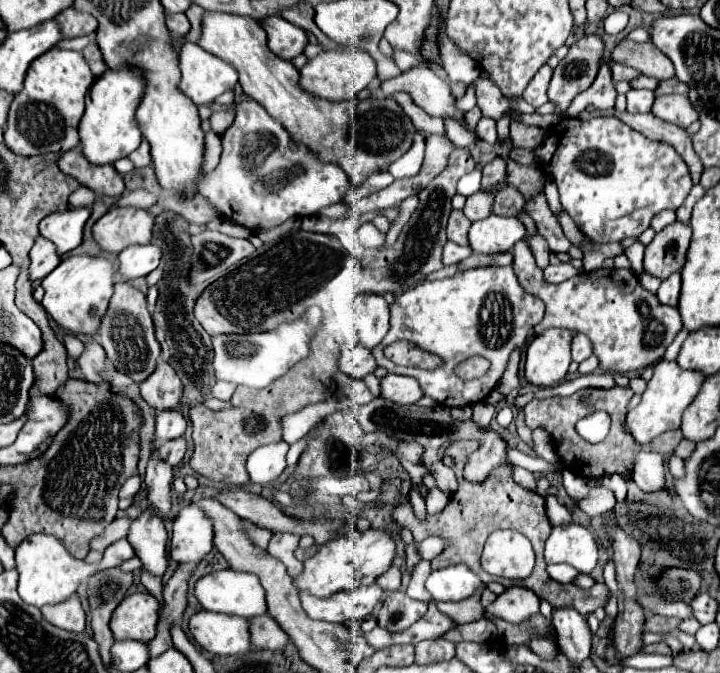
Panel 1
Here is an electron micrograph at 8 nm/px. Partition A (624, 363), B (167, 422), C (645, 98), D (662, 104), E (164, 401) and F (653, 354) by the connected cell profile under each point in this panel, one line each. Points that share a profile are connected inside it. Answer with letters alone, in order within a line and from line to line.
A F
B
C
D
E

